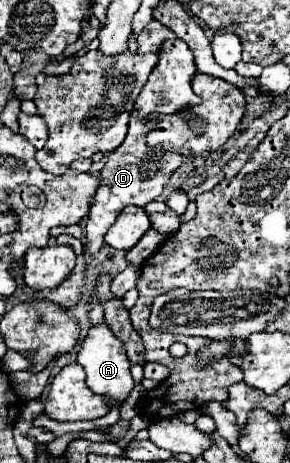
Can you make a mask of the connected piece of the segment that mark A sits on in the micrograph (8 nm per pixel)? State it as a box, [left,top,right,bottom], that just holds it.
[77,321,133,405]

